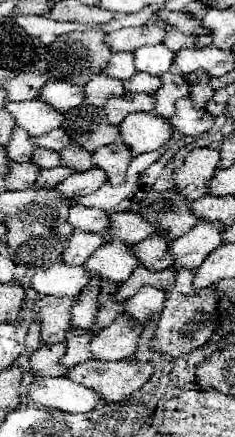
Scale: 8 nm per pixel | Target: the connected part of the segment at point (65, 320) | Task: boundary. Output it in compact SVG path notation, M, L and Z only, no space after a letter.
M43 296L37 302L37 316L41 322L43 342L65 342L65 334L71 328L71 308L77 298Z

